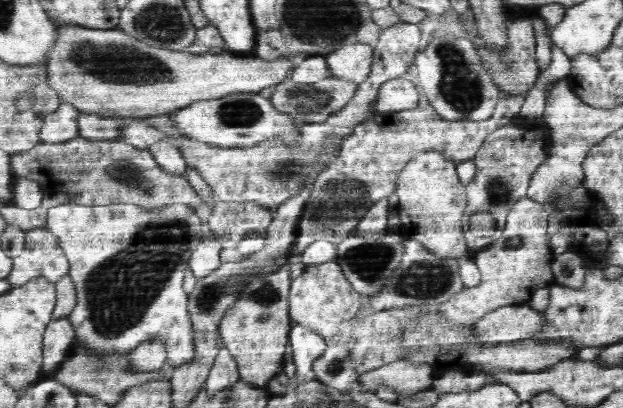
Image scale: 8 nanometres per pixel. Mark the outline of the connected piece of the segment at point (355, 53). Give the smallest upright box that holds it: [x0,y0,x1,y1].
[326,43,373,84]

